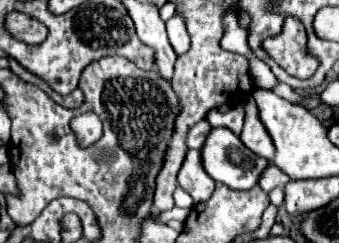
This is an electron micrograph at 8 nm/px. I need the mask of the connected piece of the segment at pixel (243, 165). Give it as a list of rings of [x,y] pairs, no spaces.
[[[211,129],[203,147],[201,147],[201,161],[203,161],[203,169],[209,177],[213,177],[219,183],[225,183],[231,189],[251,189],[257,181],[261,171],[267,167],[267,159],[257,157],[253,151],[249,151],[241,139],[231,133],[229,129]]]

